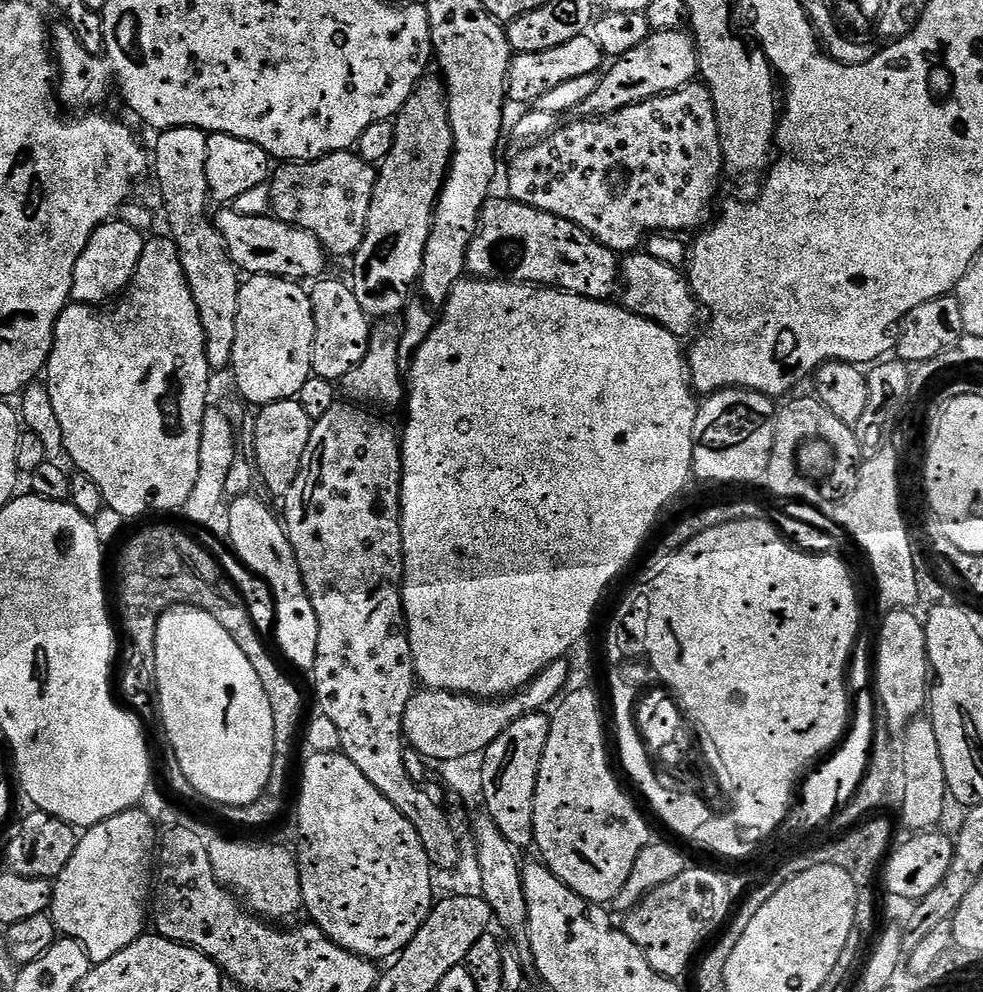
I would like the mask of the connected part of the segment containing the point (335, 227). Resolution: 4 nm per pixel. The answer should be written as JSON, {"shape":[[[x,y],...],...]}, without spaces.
{"shape":[[[352,150],[307,162],[284,162],[279,167],[270,176],[271,211],[276,219],[309,231],[333,257],[355,257],[368,233],[377,169]]]}

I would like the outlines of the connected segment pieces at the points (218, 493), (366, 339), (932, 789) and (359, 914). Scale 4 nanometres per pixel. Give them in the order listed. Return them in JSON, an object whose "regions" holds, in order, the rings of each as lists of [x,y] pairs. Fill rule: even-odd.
{"regions":[[[[210,406],[204,412],[202,422],[202,442],[205,447],[200,449],[198,458],[198,478],[194,482],[194,490],[190,490],[190,498],[184,504],[183,515],[188,515],[188,520],[192,524],[197,524],[200,528],[209,528],[212,532],[220,534],[228,531],[228,479],[232,476],[232,456],[224,448],[211,448],[211,444],[233,444],[238,440],[238,432],[228,421],[228,416],[224,412],[219,412],[216,406]]],[[[320,278],[310,288],[312,297],[312,313],[316,337],[314,338],[314,354],[312,355],[313,377],[340,382],[344,375],[350,374],[367,356],[371,342],[373,325],[370,317],[358,306],[358,298],[354,294],[351,283],[340,280]]],[[[917,718],[903,729],[902,776],[904,772],[904,801],[900,812],[904,815],[904,824],[913,833],[932,830],[944,816],[944,807],[950,804],[950,793],[946,782],[946,770],[942,766],[942,750],[938,750],[938,738],[934,734],[931,719]]],[[[312,752],[300,776],[300,801],[296,820],[304,839],[304,860],[300,864],[300,889],[307,919],[319,926],[340,948],[365,956],[373,962],[387,961],[403,952],[418,934],[434,903],[434,865],[422,846],[418,830],[350,762],[343,752]]]]}

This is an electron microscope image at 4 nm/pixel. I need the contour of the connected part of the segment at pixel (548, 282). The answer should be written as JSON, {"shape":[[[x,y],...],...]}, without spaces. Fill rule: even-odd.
{"shape":[[[489,198],[480,215],[480,231],[470,242],[467,271],[476,278],[488,278],[492,272],[492,251],[499,244],[513,240],[524,247],[524,257],[516,272],[526,284],[558,288],[561,292],[573,292],[591,300],[611,301],[617,295],[622,280],[622,260],[601,240],[591,236],[582,226],[561,216],[526,206],[511,198]]]}

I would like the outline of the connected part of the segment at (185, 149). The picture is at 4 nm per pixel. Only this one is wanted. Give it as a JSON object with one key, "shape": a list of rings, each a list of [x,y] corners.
{"shape":[[[182,126],[181,128],[166,128],[159,133],[156,140],[156,156],[154,152],[154,172],[160,183],[160,192],[164,195],[164,212],[168,215],[168,224],[172,227],[171,239],[176,241],[180,257],[183,259],[184,273],[188,279],[190,290],[194,294],[194,302],[198,306],[198,314],[204,331],[204,341],[208,354],[209,369],[227,369],[232,362],[234,338],[236,337],[236,319],[238,318],[238,294],[242,283],[241,273],[228,253],[228,243],[216,229],[215,223],[204,215],[210,205],[210,193],[206,182],[206,142],[209,133],[200,128]]]}

